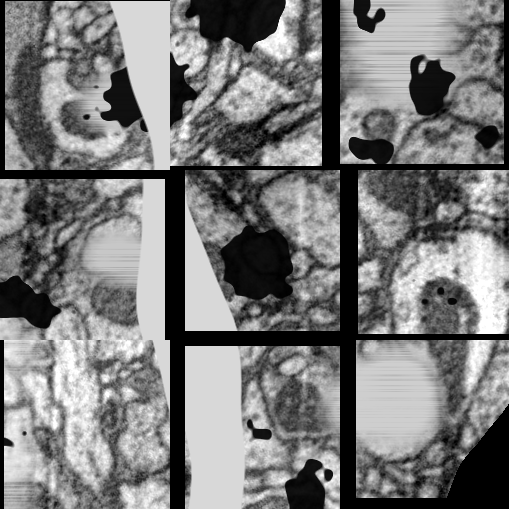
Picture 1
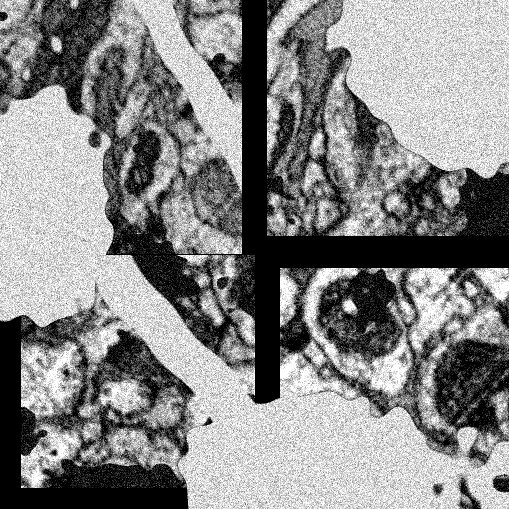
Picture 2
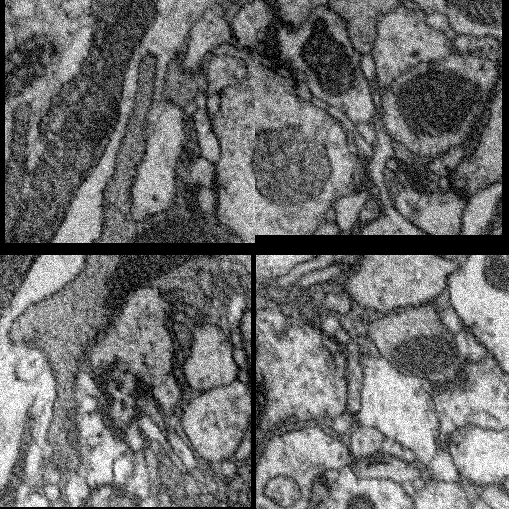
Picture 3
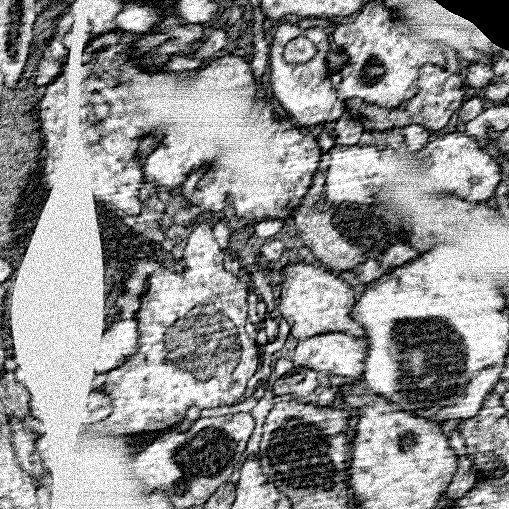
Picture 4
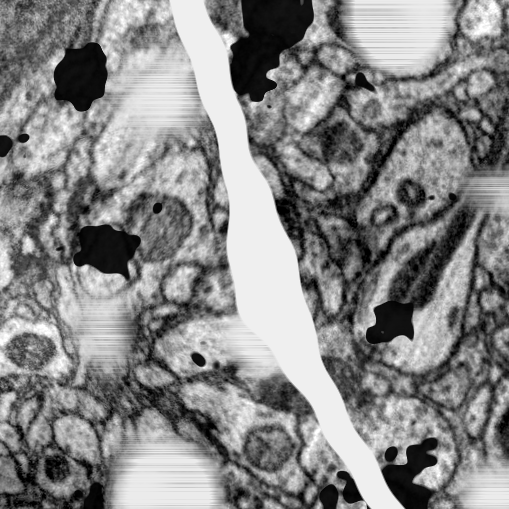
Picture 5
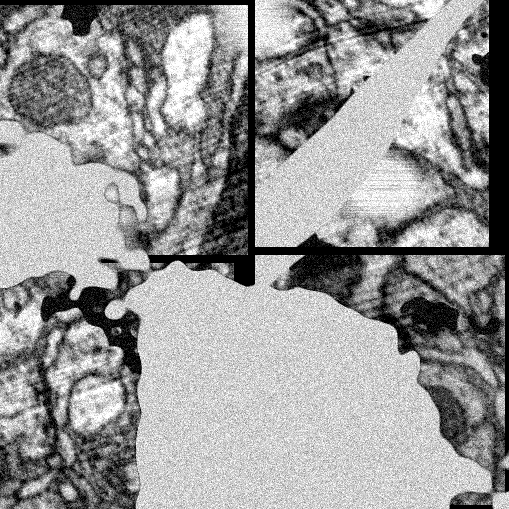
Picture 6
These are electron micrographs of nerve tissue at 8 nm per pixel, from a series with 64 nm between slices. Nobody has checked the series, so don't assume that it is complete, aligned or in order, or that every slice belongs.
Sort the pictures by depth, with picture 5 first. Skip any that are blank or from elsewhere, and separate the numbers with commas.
5, 1, 6, 3, 4, 2

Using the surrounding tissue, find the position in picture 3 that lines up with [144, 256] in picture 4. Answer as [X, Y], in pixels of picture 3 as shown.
[211, 231]

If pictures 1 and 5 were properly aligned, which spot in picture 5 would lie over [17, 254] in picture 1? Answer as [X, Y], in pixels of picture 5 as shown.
[31, 210]

